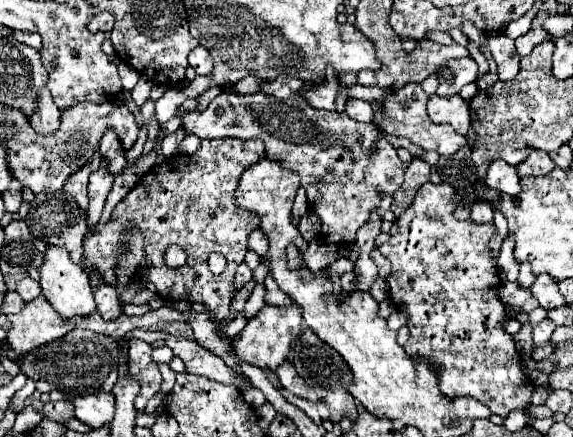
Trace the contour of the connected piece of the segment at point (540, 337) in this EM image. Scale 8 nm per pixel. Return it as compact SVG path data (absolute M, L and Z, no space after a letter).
M545 318L541 324L537 324L537 326L533 328L533 344L537 344L537 346L547 344L547 342L551 340L551 334L553 334L553 332L555 332L553 322L551 322L549 318Z

